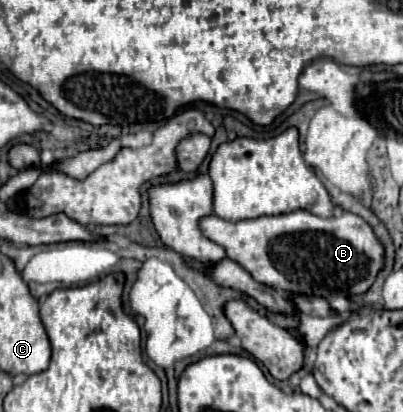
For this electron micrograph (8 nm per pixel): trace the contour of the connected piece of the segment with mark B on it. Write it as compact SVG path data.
M290 211L272 217L256 217L244 221L226 221L216 215L206 215L198 221L200 231L220 247L224 247L226 257L244 267L256 281L280 291L280 293L310 293L310 295L356 295L366 293L376 279L376 273L384 265L384 249L376 239L372 227L354 213L344 213L338 217L318 217L308 211Z

